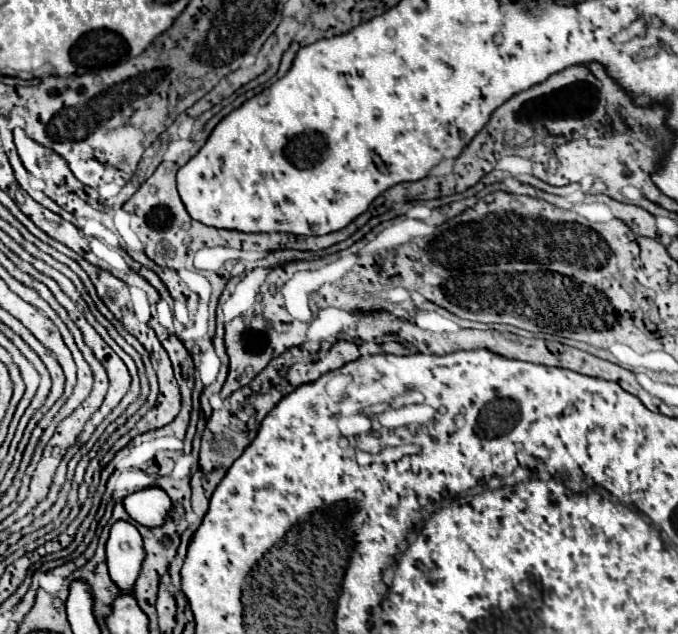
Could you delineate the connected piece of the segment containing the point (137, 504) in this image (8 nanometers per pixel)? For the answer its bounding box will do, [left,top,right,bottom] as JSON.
[123,487,171,529]

